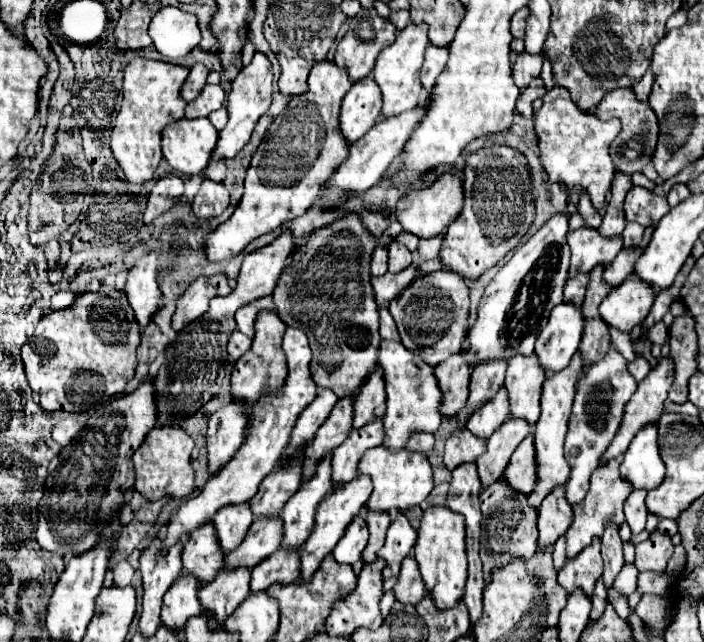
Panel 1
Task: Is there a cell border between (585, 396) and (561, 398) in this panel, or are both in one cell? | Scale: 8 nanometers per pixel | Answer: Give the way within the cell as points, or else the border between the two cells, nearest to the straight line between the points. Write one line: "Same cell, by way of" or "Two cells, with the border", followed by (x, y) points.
Two cells, with the border (568, 478), (570, 475), (570, 465), (565, 459), (564, 442), (567, 434), (567, 423), (575, 398), (575, 387), (584, 368)

